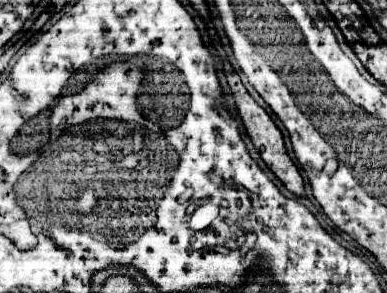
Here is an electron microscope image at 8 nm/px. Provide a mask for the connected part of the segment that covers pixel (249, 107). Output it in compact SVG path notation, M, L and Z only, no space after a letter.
M235 72L227 76L227 82L229 82L231 90L233 90L235 104L237 104L237 108L239 108L239 116L241 116L245 128L247 128L247 134L249 134L251 142L255 144L255 148L259 150L263 162L269 166L269 170L283 182L283 186L285 186L291 194L295 194L295 196L305 196L305 190L303 190L303 178L301 178L297 166L293 164L293 160L289 158L287 150L285 150L285 144L283 144L283 134L279 132L279 128L275 126L275 122L273 122L273 120L267 116L267 112L251 98L251 94L245 90L241 78L239 78Z

